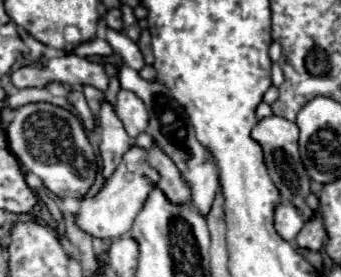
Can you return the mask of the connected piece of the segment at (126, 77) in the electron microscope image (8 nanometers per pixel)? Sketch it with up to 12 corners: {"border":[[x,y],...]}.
{"border":[[129,66],[121,88],[149,112],[147,132],[189,184],[191,204],[211,212],[219,174],[187,114],[161,82]]}

